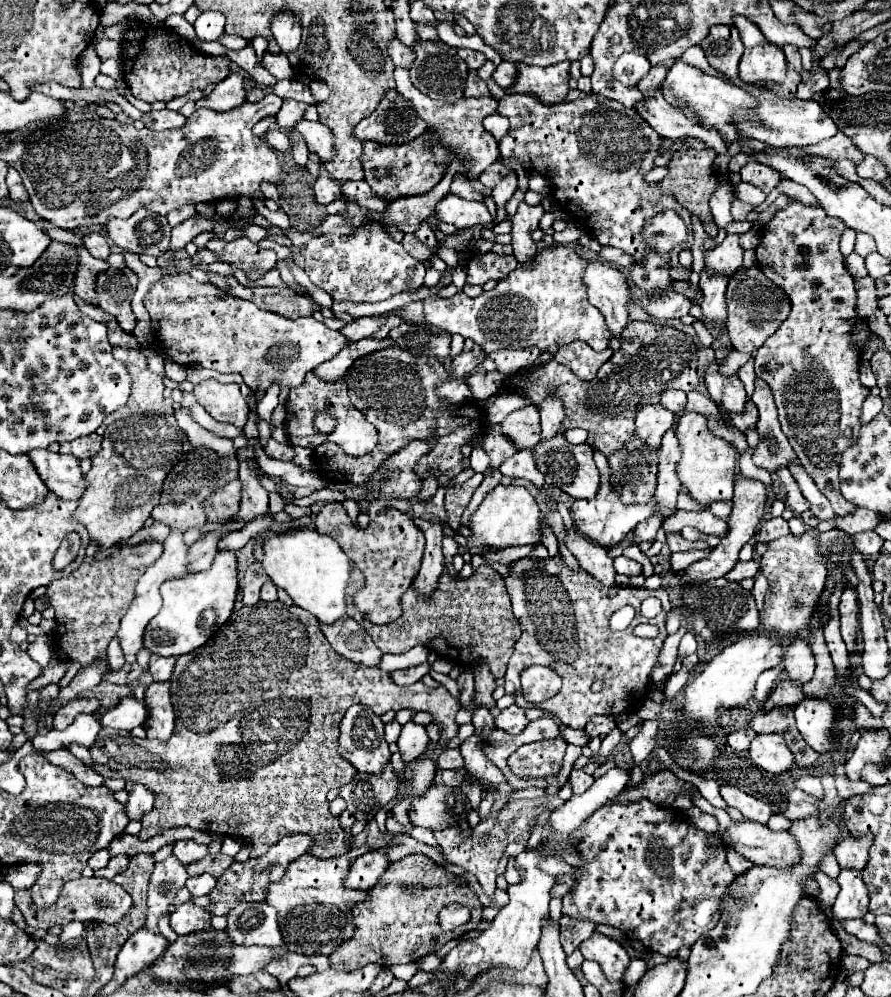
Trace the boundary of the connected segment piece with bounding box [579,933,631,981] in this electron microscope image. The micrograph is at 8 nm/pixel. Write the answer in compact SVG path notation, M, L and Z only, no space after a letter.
M593 933L587 941L583 941L579 945L581 953L585 959L597 961L603 969L603 973L607 975L607 979L611 981L621 981L623 973L627 971L631 957L627 955L627 951L613 939L601 935L601 933Z

